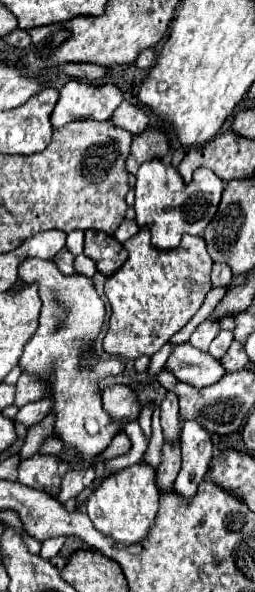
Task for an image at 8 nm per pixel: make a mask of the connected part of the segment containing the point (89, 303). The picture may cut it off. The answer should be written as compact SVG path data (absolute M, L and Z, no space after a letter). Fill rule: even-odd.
M27 258L19 266L19 278L23 282L39 284L39 296L43 300L39 328L29 338L25 352L21 356L19 366L25 372L39 374L51 386L51 394L55 396L53 414L57 414L55 434L63 438L67 446L79 450L85 462L69 464L69 466L89 466L89 460L101 454L111 440L123 430L129 420L115 422L101 406L101 394L97 390L97 380L105 376L113 376L115 372L123 372L121 360L95 360L93 358L93 342L103 326L105 306L95 292L95 286L85 276L63 276L53 260L39 260ZM81 350L87 350L89 356L83 360L85 366L81 368Z

